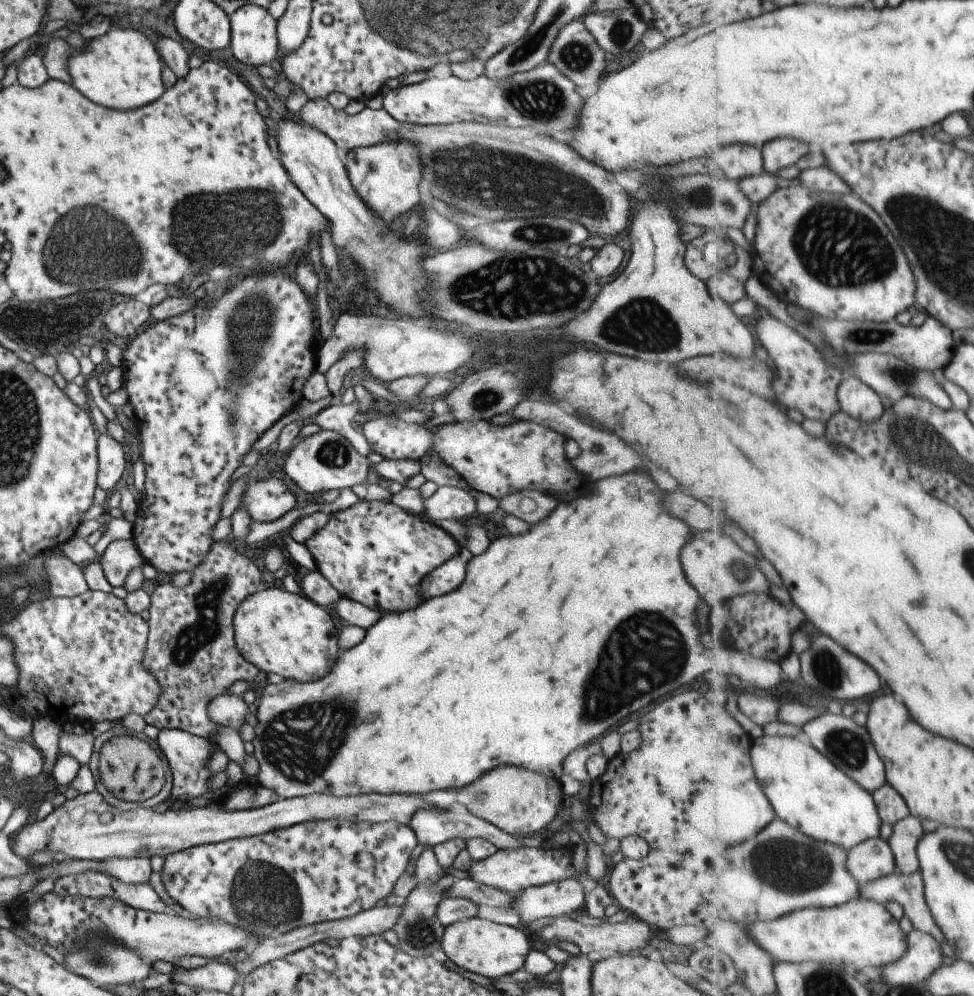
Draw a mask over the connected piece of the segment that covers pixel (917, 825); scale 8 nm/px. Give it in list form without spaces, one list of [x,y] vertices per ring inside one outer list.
[[[913,815],[894,825],[893,834],[888,840],[897,863],[897,872],[913,874],[920,870],[917,854],[919,839],[925,834],[921,821]]]

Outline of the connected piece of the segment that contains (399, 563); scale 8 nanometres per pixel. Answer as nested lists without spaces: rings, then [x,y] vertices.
[[[359,501],[353,506],[346,508],[342,511],[332,512],[329,515],[329,520],[314,534],[311,538],[304,541],[307,550],[310,552],[313,560],[316,564],[316,569],[328,580],[328,583],[337,590],[341,597],[347,597],[351,600],[361,603],[363,606],[372,608],[373,610],[379,611],[381,614],[385,613],[399,613],[405,611],[412,611],[416,609],[424,600],[418,593],[418,584],[427,573],[430,573],[434,568],[437,568],[440,564],[443,564],[448,558],[454,557],[458,553],[459,545],[458,542],[451,537],[448,533],[443,531],[433,522],[427,522],[423,520],[421,516],[407,511],[401,510],[393,501]]]

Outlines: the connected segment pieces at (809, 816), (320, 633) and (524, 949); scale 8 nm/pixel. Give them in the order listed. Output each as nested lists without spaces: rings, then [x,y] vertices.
[[[788,734],[755,737],[750,759],[763,792],[775,806],[776,816],[788,825],[848,851],[870,838],[881,837],[883,819],[873,794],[835,766],[811,741]]]
[[[271,587],[253,593],[237,605],[232,618],[234,641],[243,658],[246,658],[258,670],[273,672],[284,679],[293,679],[302,683],[314,681],[328,673],[341,652],[338,645],[338,628],[332,618],[331,609],[315,604],[304,595]]]
[[[478,917],[448,924],[440,938],[441,957],[450,960],[461,970],[489,978],[503,977],[521,968],[524,956],[529,951],[523,930]]]

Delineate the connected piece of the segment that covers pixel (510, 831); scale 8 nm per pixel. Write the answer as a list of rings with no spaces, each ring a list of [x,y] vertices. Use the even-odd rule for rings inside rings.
[[[501,766],[483,778],[475,779],[471,786],[459,789],[457,802],[469,813],[491,823],[512,837],[531,836],[545,829],[547,823],[562,804],[562,791],[557,779],[546,777],[521,767]]]

